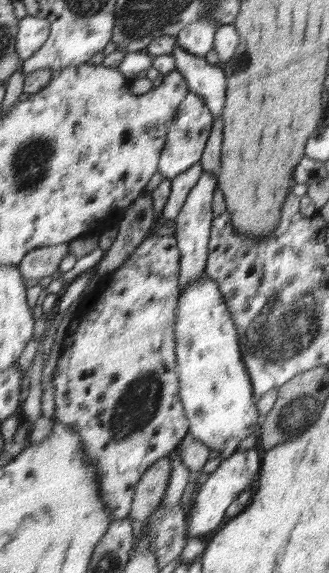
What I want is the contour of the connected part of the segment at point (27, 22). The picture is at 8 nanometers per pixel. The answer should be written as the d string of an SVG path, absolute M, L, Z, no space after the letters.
M29 16L20 24L20 35L18 36L18 53L24 62L38 54L52 33L52 22L41 17Z

